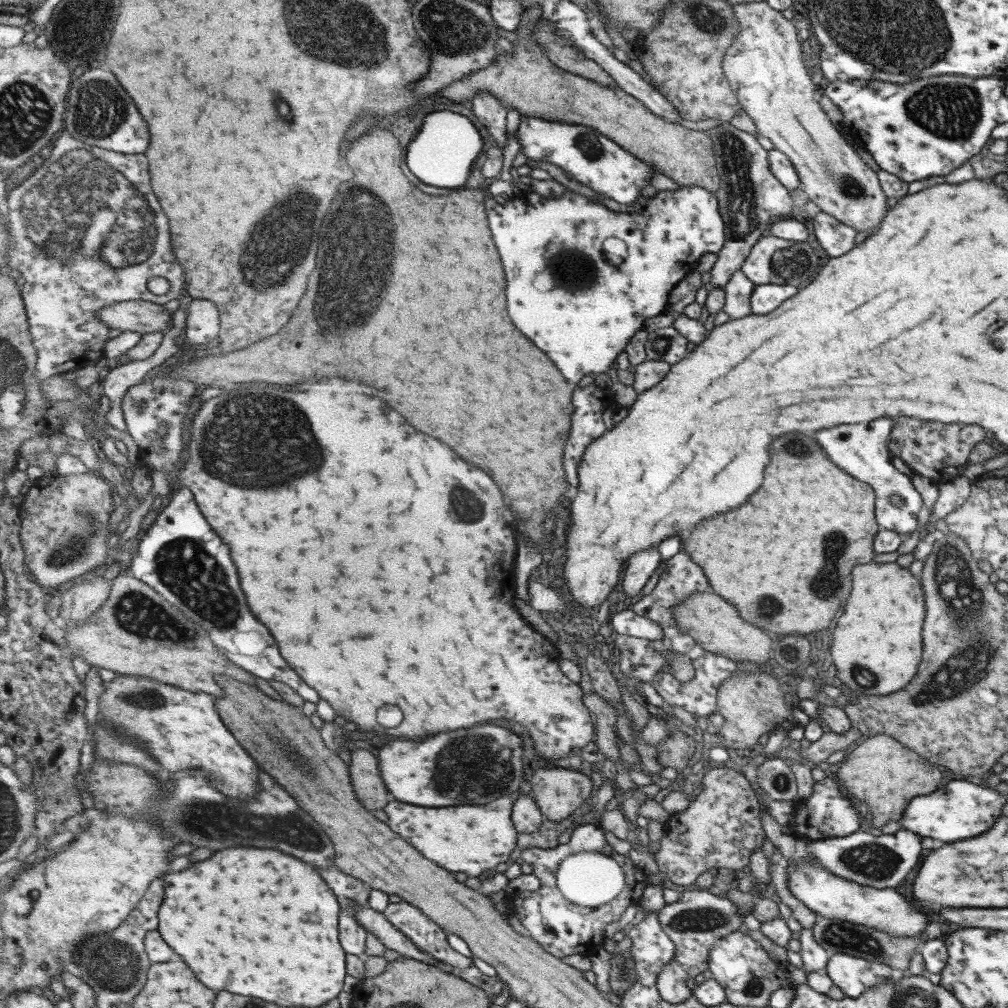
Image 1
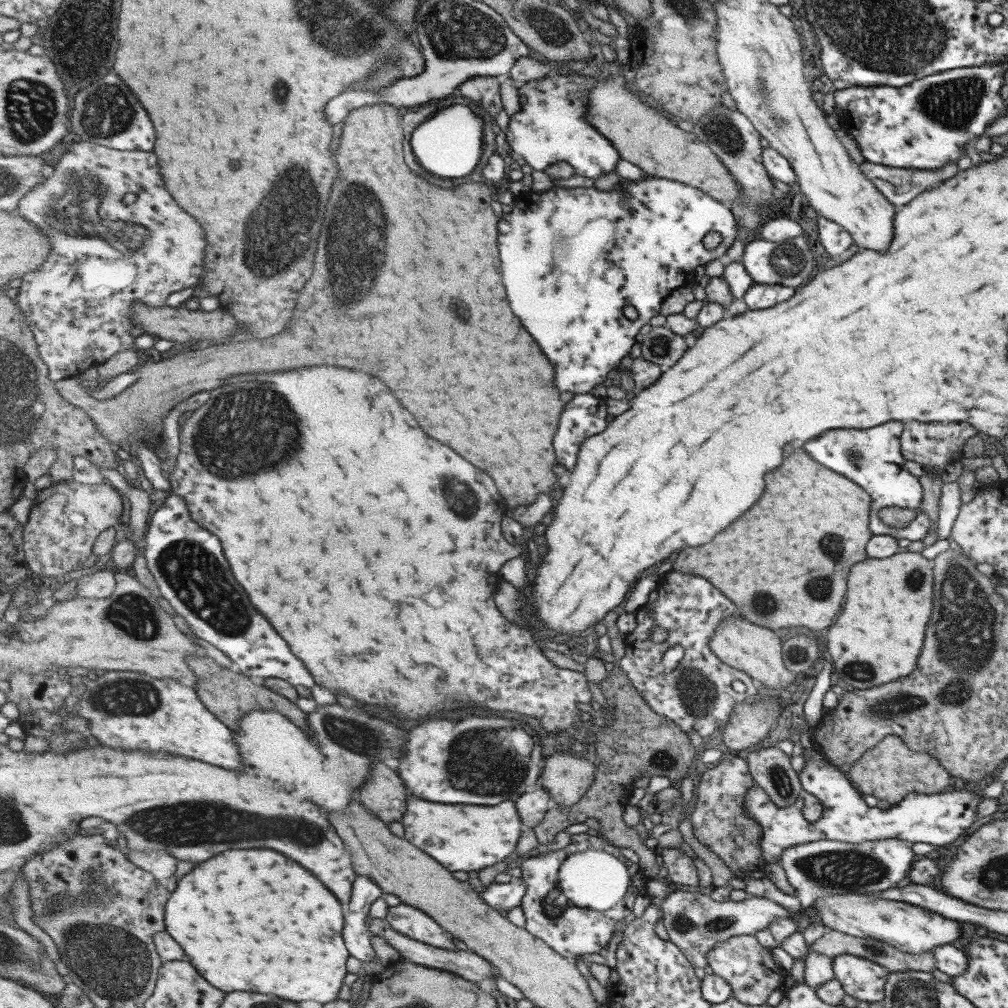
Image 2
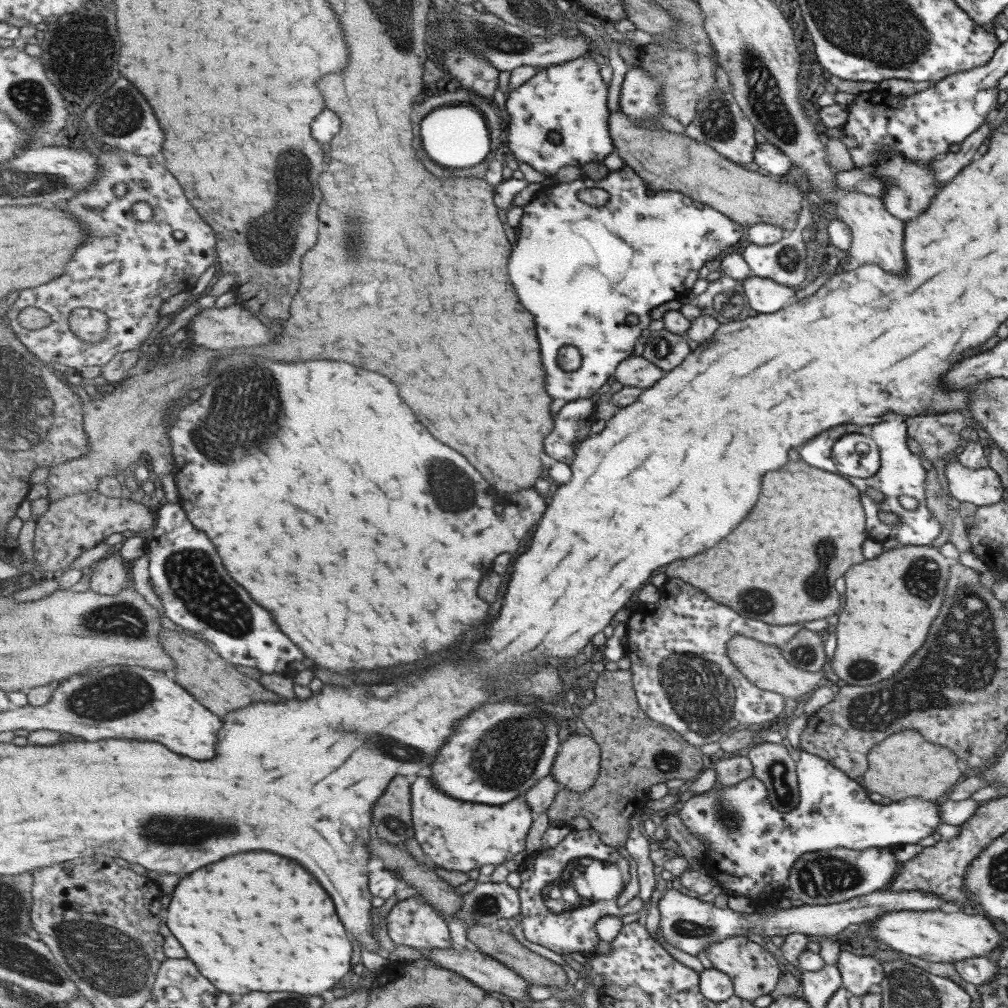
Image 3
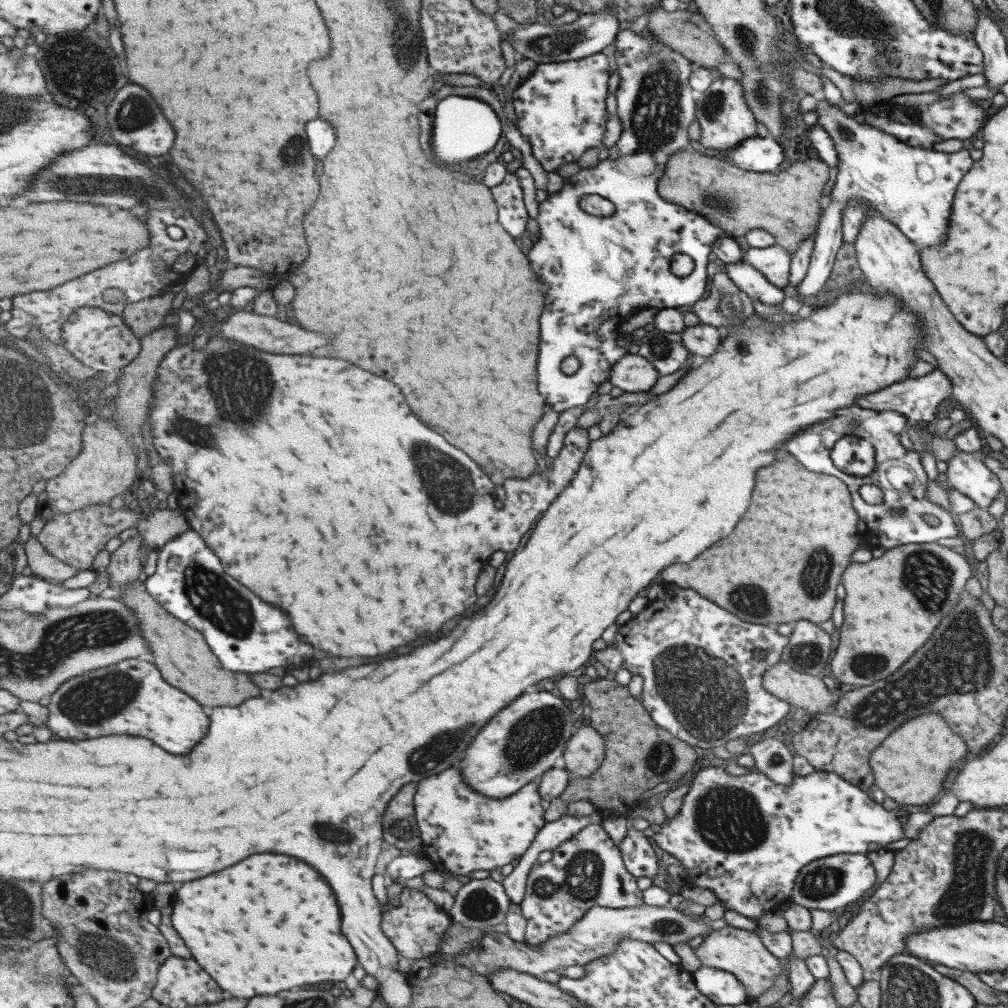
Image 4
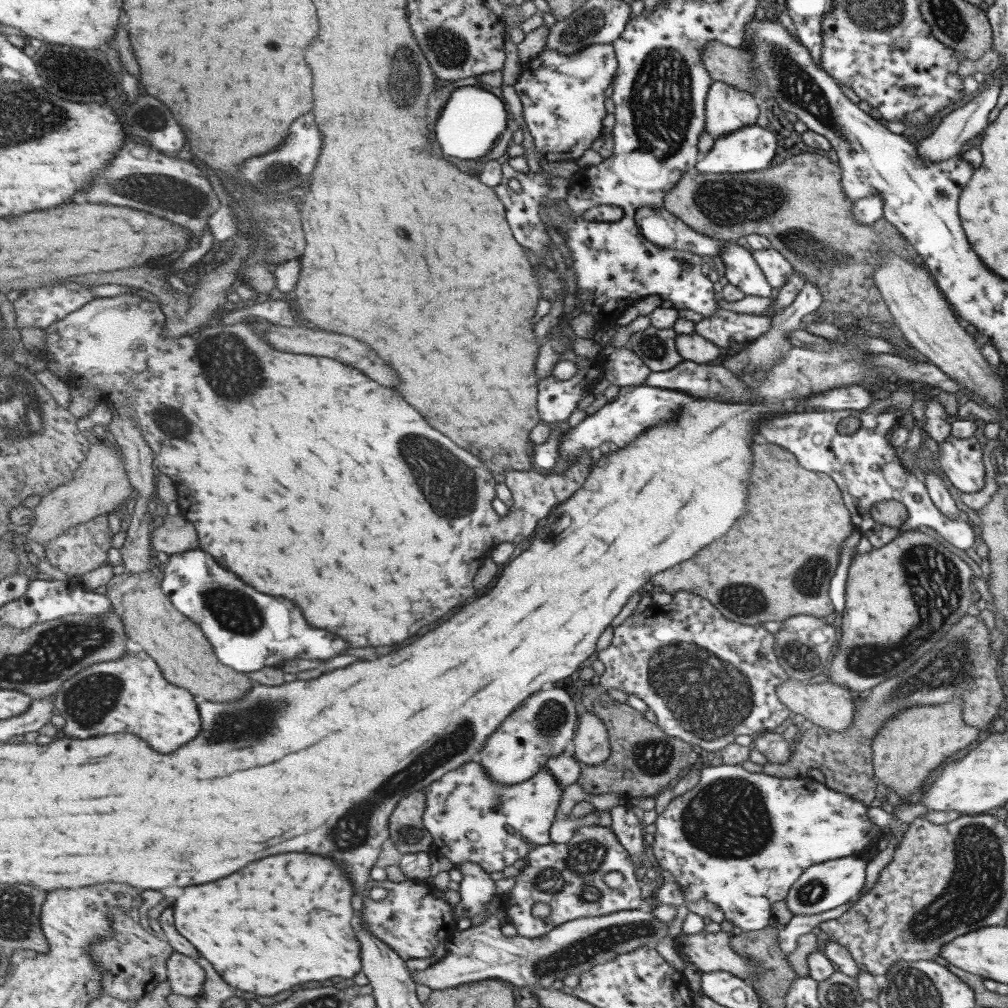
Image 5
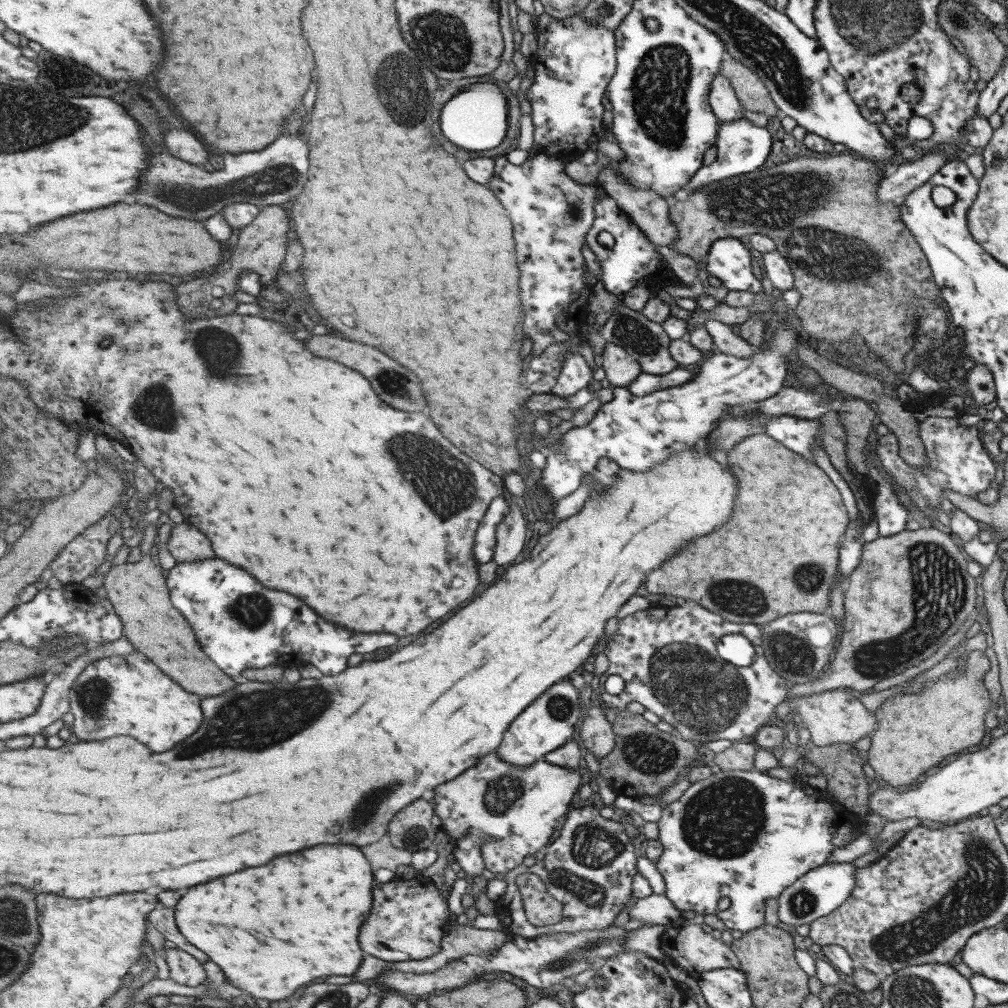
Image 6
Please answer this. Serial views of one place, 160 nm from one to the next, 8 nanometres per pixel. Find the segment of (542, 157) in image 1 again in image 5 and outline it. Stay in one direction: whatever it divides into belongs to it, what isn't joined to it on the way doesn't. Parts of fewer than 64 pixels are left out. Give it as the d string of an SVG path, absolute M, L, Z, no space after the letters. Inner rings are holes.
M594 44L573 54L544 48L535 58L524 65L514 87L522 102L523 118L534 138L536 150L548 162L575 161L591 148L591 144L603 135L605 92L611 86L613 76L618 73L620 63L614 44Z

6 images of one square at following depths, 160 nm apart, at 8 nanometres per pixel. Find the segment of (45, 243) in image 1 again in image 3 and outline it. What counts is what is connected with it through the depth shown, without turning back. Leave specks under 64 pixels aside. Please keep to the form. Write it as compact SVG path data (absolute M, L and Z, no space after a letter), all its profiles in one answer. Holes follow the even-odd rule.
M120 149L115 152L97 151L97 156L102 164L102 172L92 182L92 186L82 190L77 197L57 205L63 210L69 208L71 214L97 230L97 234L93 234L93 238L86 242L81 250L77 250L77 258L73 258L69 263L63 276L45 286L20 291L18 299L4 312L20 341L49 365L57 362L71 368L105 366L117 353L145 349L143 341L147 340L149 332L157 326L161 306L171 296L191 290L199 282L201 274L219 259L219 236L216 230L191 206L181 184L169 170L165 170L151 156L141 156ZM135 202L146 202L151 206L153 217L150 221L139 221L131 214ZM27 306L34 306L48 313L52 320L50 324L41 329L20 326L17 313ZM81 307L102 310L108 314L110 327L104 340L84 342L73 332L72 313Z

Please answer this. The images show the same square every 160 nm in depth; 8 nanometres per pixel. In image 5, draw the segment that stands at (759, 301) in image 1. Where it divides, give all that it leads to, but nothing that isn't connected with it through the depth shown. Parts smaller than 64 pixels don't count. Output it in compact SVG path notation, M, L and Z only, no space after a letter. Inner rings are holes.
M732 241L725 243L718 254L724 266L724 276L729 284L738 288L744 295L772 298L774 290L751 255L749 250L733 244Z

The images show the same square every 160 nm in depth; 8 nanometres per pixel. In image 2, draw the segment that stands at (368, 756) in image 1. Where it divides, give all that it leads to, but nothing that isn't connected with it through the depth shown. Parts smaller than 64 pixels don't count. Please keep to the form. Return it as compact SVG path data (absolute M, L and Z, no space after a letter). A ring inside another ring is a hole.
M385 764L373 766L373 782L362 786L362 804L387 825L400 822L408 813L408 798L411 795L399 772Z

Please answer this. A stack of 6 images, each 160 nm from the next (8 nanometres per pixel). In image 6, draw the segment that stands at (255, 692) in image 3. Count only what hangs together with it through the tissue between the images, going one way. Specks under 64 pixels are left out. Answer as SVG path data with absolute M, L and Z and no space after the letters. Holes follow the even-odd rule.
M152 551L143 555L136 563L122 563L115 565L106 574L102 591L114 604L117 614L124 624L124 636L129 639L137 651L146 654L154 663L161 666L171 678L177 678L181 686L189 692L199 692L201 696L217 696L231 690L239 684L239 680L227 676L227 673L200 647L199 638L188 618L173 604L168 587L167 572L159 566Z

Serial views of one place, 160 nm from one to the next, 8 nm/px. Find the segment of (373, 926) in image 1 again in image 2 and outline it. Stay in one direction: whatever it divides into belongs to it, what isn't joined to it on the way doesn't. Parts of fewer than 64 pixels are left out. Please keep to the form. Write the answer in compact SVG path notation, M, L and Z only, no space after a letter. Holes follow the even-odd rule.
M389 926L384 928L383 938L399 952L401 960L409 960L429 968L453 972L475 983L483 982L483 980L493 982L496 980L494 969L497 968L475 951L439 948L409 938Z

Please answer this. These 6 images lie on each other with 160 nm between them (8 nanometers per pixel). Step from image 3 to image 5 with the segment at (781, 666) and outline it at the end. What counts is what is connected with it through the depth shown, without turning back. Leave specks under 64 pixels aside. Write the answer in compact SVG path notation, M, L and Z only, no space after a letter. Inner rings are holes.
M787 677L785 682L776 686L776 697L789 712L801 714L804 720L809 720L813 725L832 732L841 732L852 724L854 715L854 702L849 691L831 682L810 684L807 680Z

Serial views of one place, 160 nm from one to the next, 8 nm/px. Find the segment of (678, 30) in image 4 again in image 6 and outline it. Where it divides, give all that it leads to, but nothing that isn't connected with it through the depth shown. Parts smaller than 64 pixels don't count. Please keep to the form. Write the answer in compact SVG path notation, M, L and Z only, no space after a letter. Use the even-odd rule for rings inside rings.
M736 60L721 62L719 76L728 78L735 90L740 105L749 112L759 112L768 118L781 116L778 108L773 104L768 90L762 80L746 66Z

